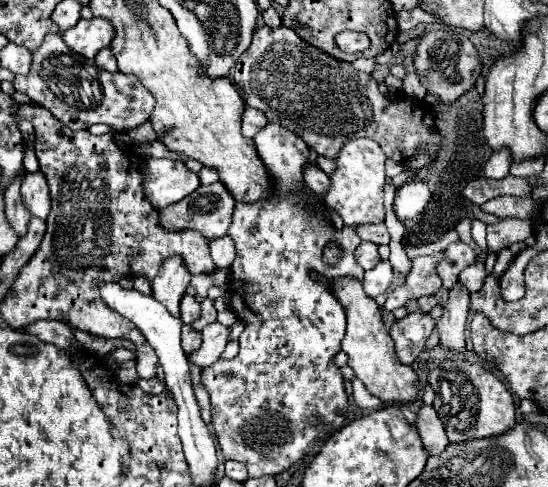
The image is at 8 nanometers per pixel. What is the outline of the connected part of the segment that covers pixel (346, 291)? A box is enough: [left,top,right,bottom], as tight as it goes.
[324,277,420,403]

